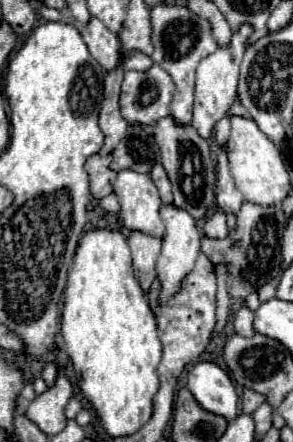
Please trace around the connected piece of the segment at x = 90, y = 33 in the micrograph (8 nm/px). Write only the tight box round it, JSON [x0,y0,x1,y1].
[80,17,120,69]

